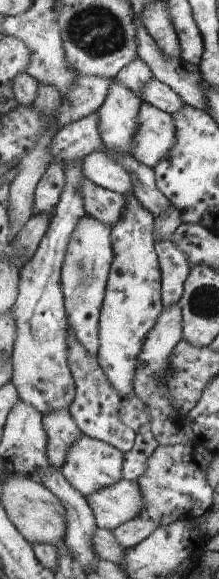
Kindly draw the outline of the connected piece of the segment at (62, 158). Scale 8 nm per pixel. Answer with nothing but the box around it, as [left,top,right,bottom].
[49,112,104,173]

